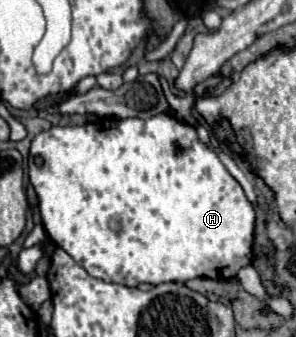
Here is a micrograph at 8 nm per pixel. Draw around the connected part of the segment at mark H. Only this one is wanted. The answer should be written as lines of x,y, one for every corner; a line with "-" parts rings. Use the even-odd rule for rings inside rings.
156,115
150,119
98,119
94,123
84,125
66,125
66,127
50,127
48,131
38,133
32,139
30,147
30,183
36,189
38,205
42,213
44,227
50,235
50,239
62,247
80,267
86,269
86,273
94,279
102,279
108,283
120,283
128,287
136,287
140,283
160,285
168,281
186,283
196,277
208,277
218,281
230,281
238,275
242,267
252,265
252,261
258,257
256,243
254,243
254,229
256,229
256,211
252,203
248,201
242,185
228,173
228,169
222,165
216,153
212,153
200,139
192,125
182,123
170,115
-
182,145
184,153
176,153
174,147
-
32,157
42,157
42,165
32,165
-
112,219
118,219
118,225
112,227

